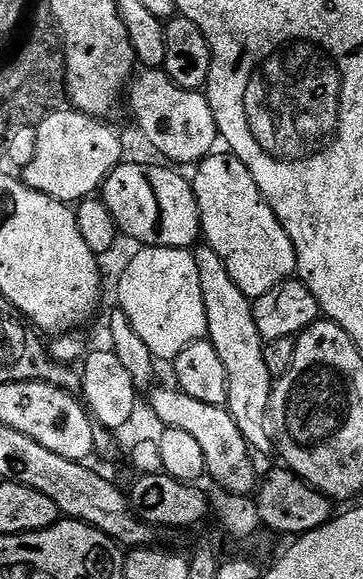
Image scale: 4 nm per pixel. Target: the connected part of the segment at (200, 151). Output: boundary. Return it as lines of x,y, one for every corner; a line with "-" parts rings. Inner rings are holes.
162,68
140,71
126,89
125,104
131,107
131,116
140,134
164,156
164,161
172,165
198,165
200,160
212,155
220,143
217,122
206,95
193,88
177,86
177,82
173,82
173,78
169,78

